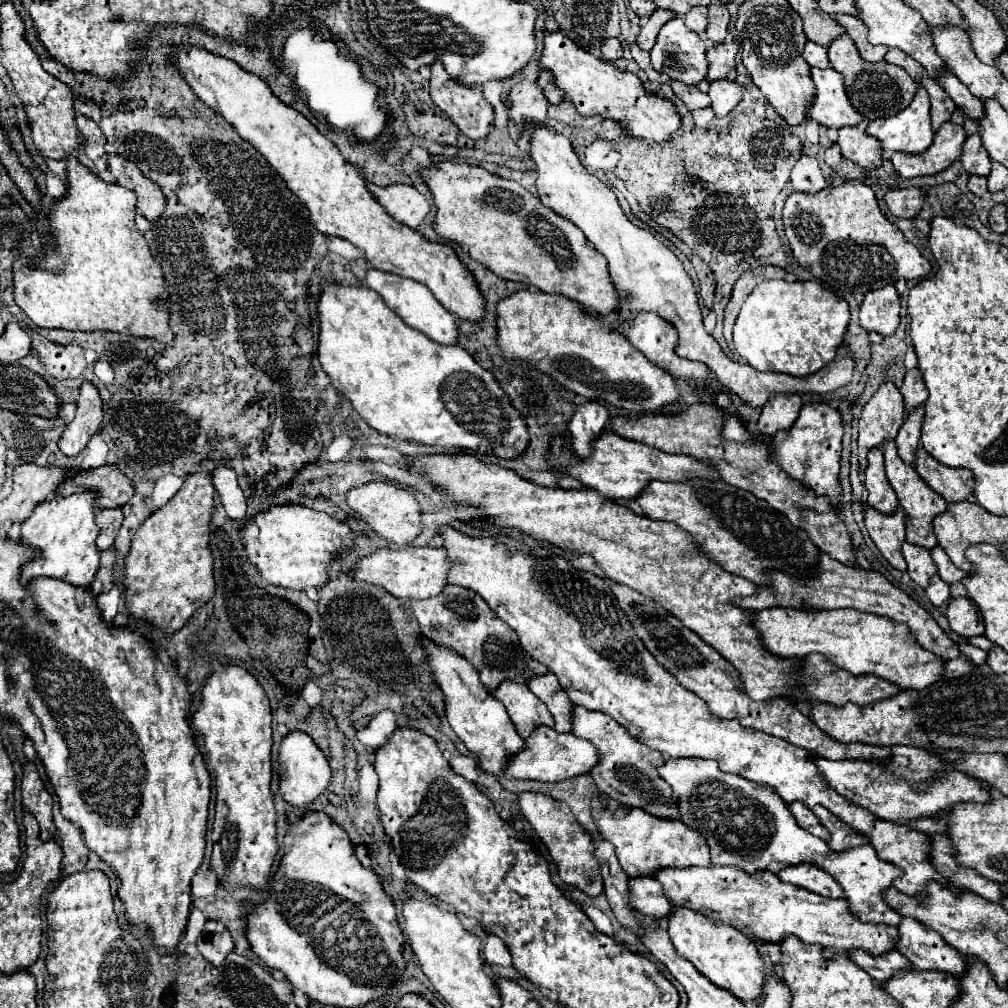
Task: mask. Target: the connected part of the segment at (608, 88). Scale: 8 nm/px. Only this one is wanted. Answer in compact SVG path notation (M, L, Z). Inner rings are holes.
M561 31L545 35L545 47L539 63L541 67L551 69L551 73L557 79L557 87L565 91L567 99L573 101L575 109L581 115L601 115L605 119L627 123L631 137L651 141L669 139L681 127L681 117L675 111L673 101L649 95L643 89L643 83L637 79L637 75L619 71L613 63L597 59L589 51L577 47Z

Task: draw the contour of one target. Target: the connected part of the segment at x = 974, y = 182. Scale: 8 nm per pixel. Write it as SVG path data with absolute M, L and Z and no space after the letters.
M969 177L967 179L967 187L973 195L977 197L989 197L989 189L987 189L987 177Z

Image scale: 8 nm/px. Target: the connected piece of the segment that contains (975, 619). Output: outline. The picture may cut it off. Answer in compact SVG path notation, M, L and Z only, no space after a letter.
M957 597L949 601L947 619L951 629L961 637L973 637L985 633L985 623L977 605L967 597Z

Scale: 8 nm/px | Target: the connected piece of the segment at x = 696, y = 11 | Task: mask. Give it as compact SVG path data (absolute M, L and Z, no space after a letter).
M693 7L687 15L683 15L685 25L695 31L695 33L703 33L707 29L707 7Z

